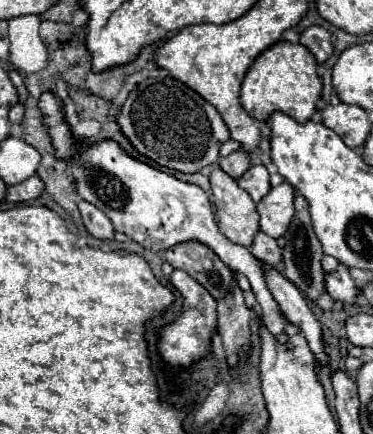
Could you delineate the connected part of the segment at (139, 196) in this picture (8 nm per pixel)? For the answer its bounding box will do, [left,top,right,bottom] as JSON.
[40,92,290,344]

